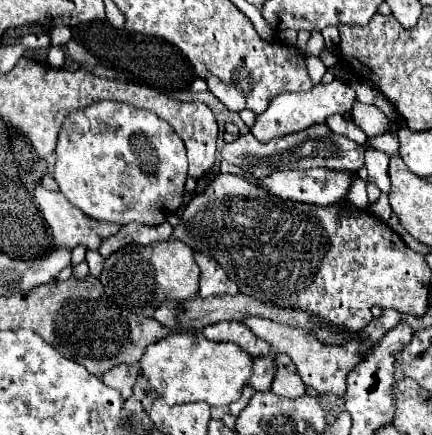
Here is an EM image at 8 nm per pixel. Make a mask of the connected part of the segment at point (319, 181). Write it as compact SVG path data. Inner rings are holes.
M308 169L308 171L276 171L272 175L266 175L264 179L258 179L258 187L262 191L268 191L268 195L286 199L286 201L298 201L298 203L310 203L310 205L332 205L346 197L350 179L354 177L352 171L332 171L332 169Z

